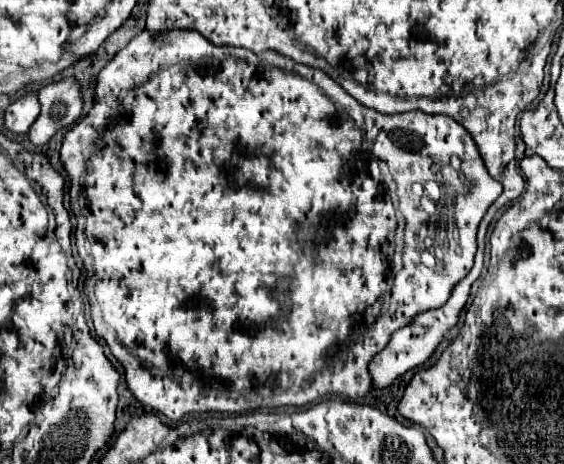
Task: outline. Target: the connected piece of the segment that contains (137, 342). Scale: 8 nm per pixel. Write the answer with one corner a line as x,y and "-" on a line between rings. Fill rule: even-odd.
144,29
122,51
118,51
114,55
114,59
98,75
92,109
88,111
88,115
82,121
78,121
64,135
62,149
60,149
60,161
62,161
62,165
64,165
64,169
66,169
68,177
70,177
70,207
72,207
72,211
86,211
86,215
84,215
86,217
86,221
84,221
84,239
88,241
88,253
92,257
92,273
96,277
94,293
96,293
96,299
98,299
98,303
102,307
102,315
92,315
94,331
96,331
96,335
100,339
104,339
108,343
112,355
126,369
126,383
128,383
128,389
134,393
134,397
142,405
148,405
148,407
156,409
158,413
162,413
170,421
180,421
188,413
204,413
204,411
240,413
240,411
258,409
258,407
280,407
280,405
302,407
302,405
308,405
312,401
320,401
320,399
330,397
330,395
338,395
338,397
344,397
344,399
364,397
372,389
372,377
368,373
368,363
372,361
372,357
376,353
380,353
386,347
386,343
390,341
390,335
394,331
410,325
416,315
444,305
448,301
448,297
450,297
452,287
460,279
466,277
466,273
470,271
470,267
474,263
474,255
476,255
478,223
480,223
482,215
488,211
488,207
502,193
502,185
498,185
488,175
488,171
486,171
486,167
482,163
482,157
480,157
480,153
478,153
470,133
460,123
450,119
448,115
426,115
422,111
408,111
408,113
402,113
402,115
382,115
382,113
378,113
374,109
362,107
338,83
334,83
334,79
330,79
324,71
300,65
300,63
296,63
292,59
282,57
280,53
252,53
252,51
234,49
234,47
214,47
206,37
198,35
196,31
168,31
166,35
160,35
160,37
154,39
150,35
150,31
-
358,119
364,119
364,125
360,125
-
166,137
168,137
168,147
170,149
152,149
152,143
162,143
162,141
166,141
-
413,229
419,229
418,233
413,235

